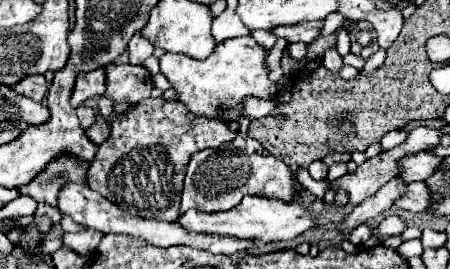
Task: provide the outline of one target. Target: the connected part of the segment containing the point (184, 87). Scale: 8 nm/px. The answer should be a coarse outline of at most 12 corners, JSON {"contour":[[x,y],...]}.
{"contour":[[247,35],[161,73],[191,113],[239,121],[243,97],[273,99],[265,55]]}

